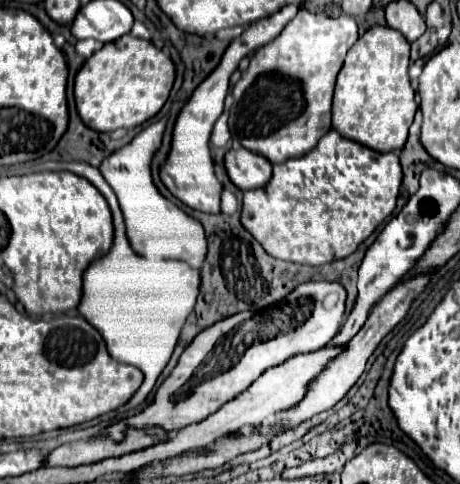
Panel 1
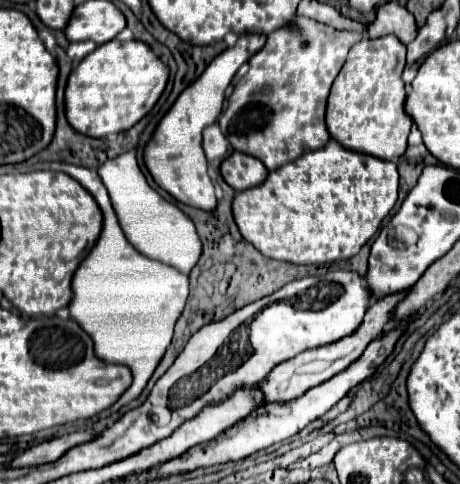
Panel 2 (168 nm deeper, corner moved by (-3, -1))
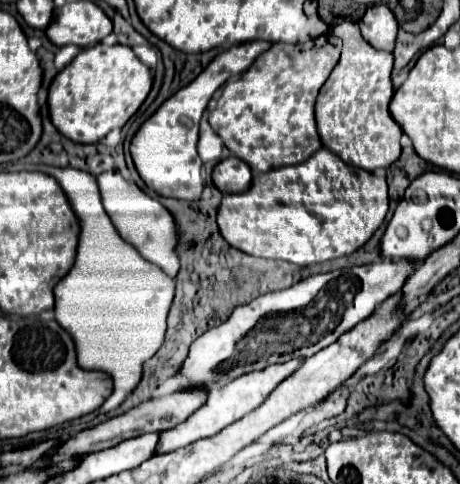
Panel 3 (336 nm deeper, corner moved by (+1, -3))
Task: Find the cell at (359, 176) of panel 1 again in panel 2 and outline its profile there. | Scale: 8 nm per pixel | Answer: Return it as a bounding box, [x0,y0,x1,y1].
[232,139,398,265]

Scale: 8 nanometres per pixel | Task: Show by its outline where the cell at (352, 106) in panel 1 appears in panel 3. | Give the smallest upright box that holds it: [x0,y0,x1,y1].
[316,21,402,171]

